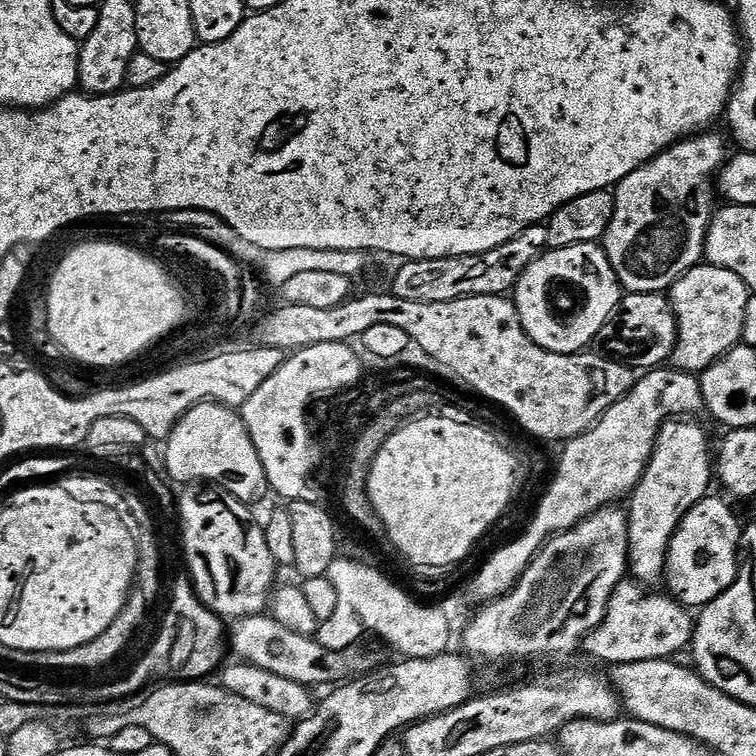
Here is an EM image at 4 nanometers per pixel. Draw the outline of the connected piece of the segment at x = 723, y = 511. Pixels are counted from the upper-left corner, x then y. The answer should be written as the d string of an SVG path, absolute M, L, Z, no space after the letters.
M707 496L699 500L680 520L668 545L664 584L669 588L667 588L669 595L681 607L687 608L688 606L693 610L699 610L724 593L735 582L739 572L739 560L736 559L736 554L741 531L742 524L739 524L731 508L714 496Z

